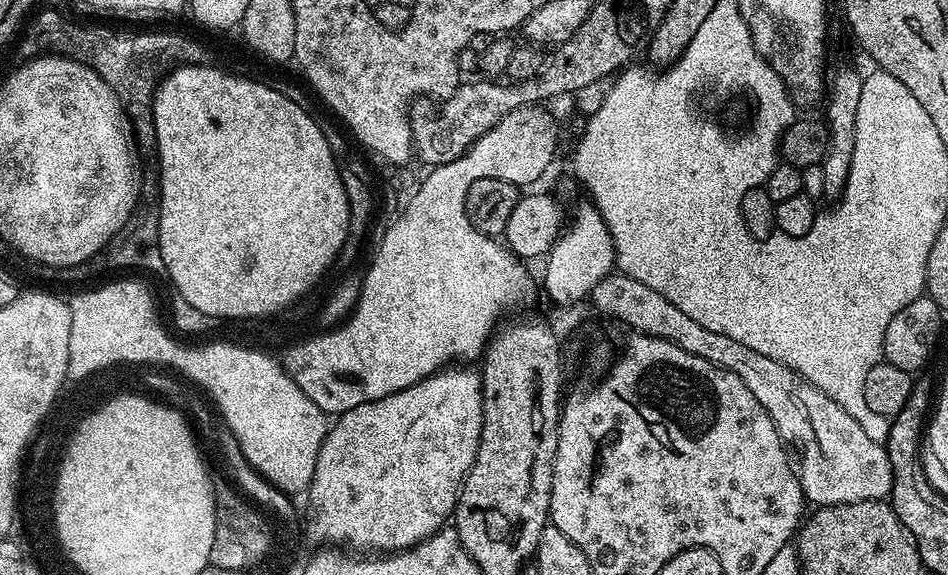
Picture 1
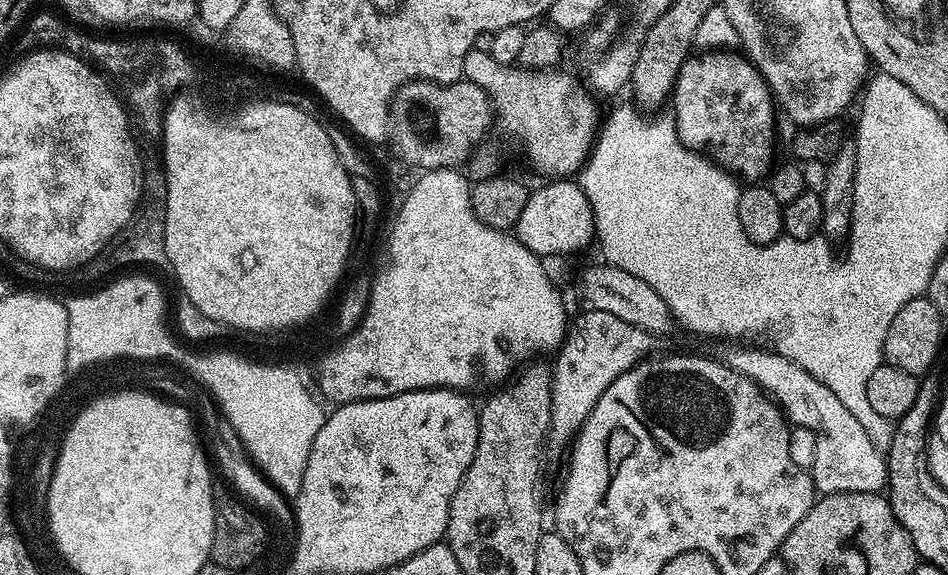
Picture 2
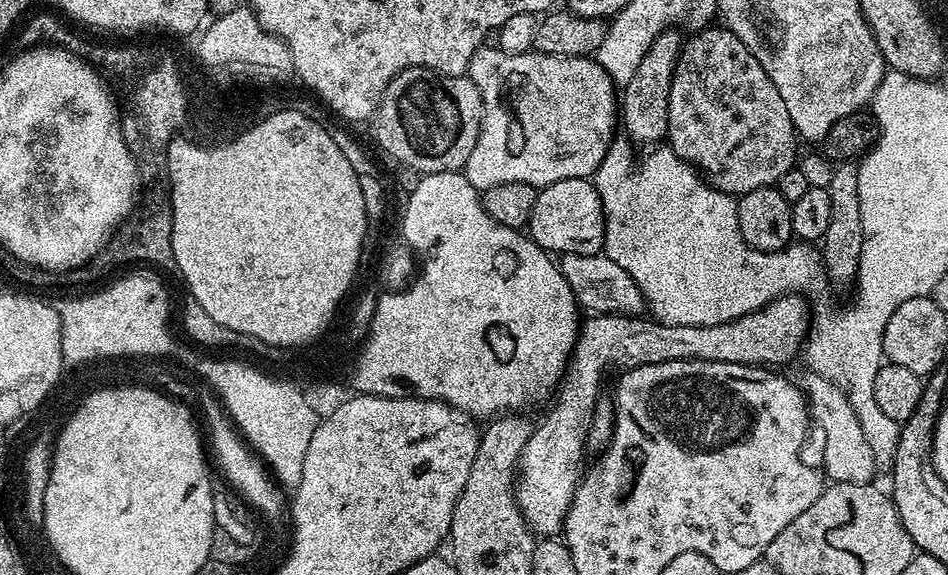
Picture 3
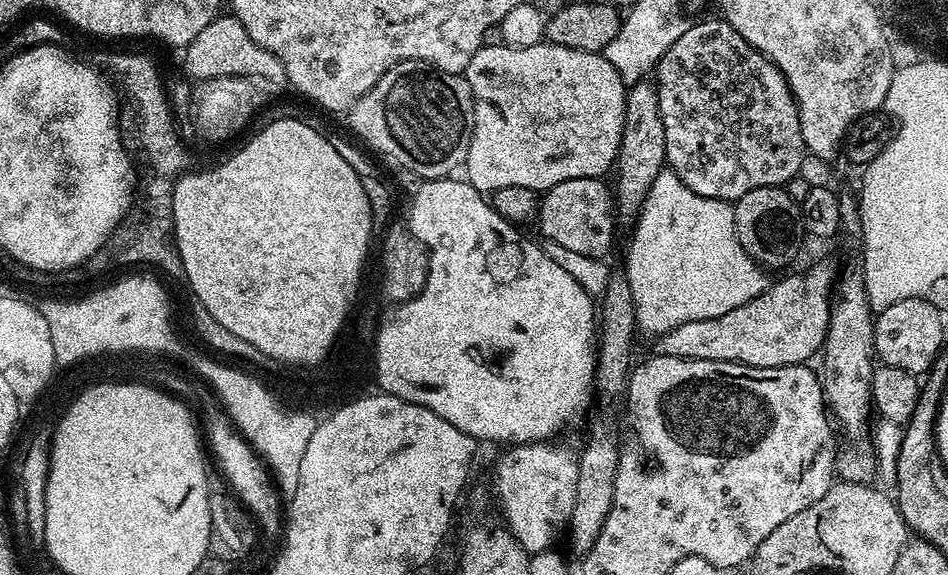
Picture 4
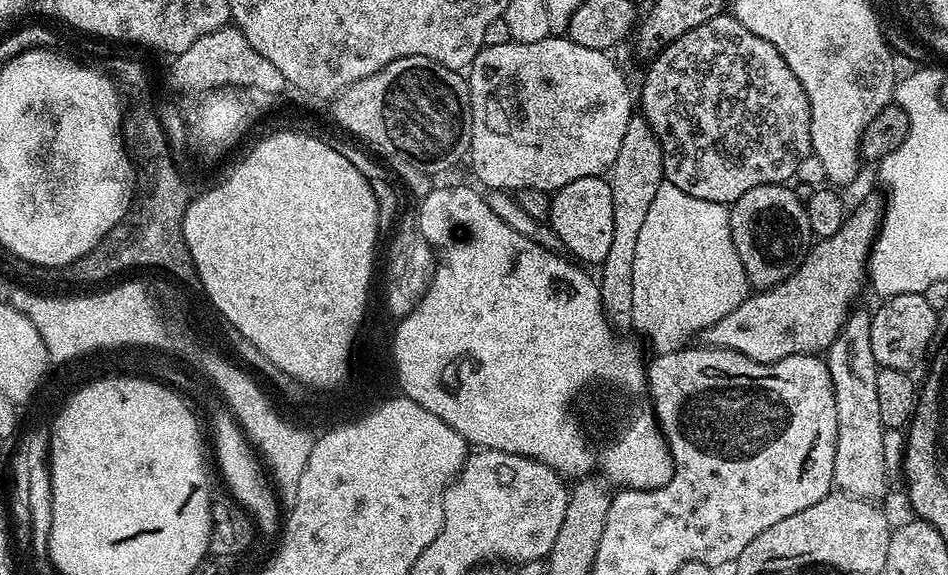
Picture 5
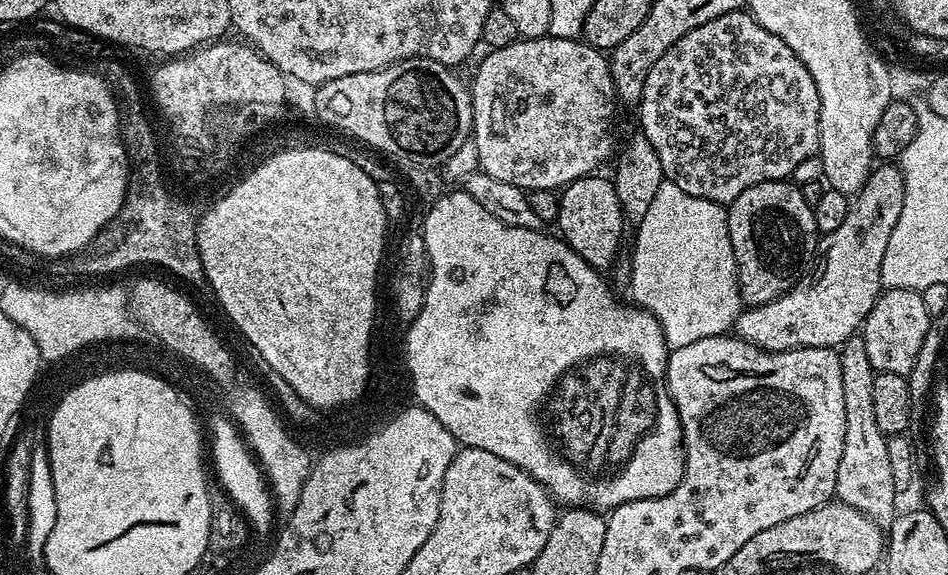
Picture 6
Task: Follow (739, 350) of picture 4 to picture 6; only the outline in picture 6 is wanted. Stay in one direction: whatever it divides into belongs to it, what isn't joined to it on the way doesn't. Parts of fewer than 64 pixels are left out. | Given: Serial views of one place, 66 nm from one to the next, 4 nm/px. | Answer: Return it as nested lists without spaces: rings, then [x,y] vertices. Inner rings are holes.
[[[880,162],[868,173],[866,182],[851,197],[846,219],[838,230],[823,233],[819,241],[818,259],[807,278],[797,280],[796,286],[786,294],[774,298],[774,302],[745,307],[734,325],[735,335],[767,352],[781,352],[795,348],[839,349],[852,336],[870,314],[874,302],[882,291],[882,258],[886,258],[886,246],[890,246],[890,234],[898,226],[904,201],[904,175],[892,162]]]

